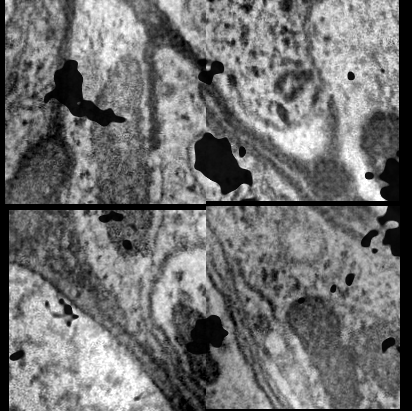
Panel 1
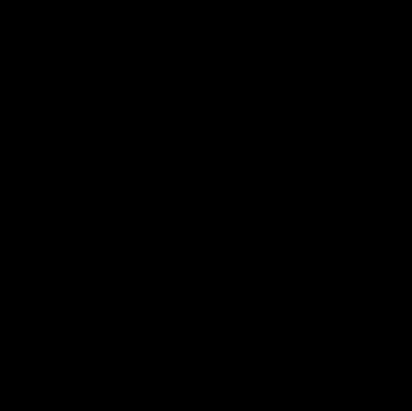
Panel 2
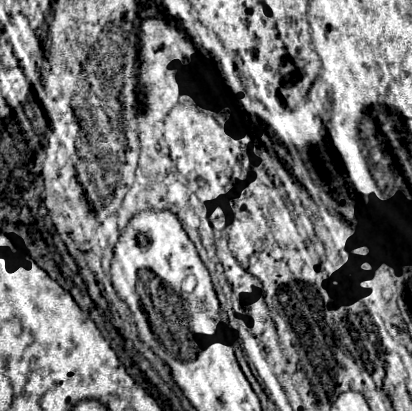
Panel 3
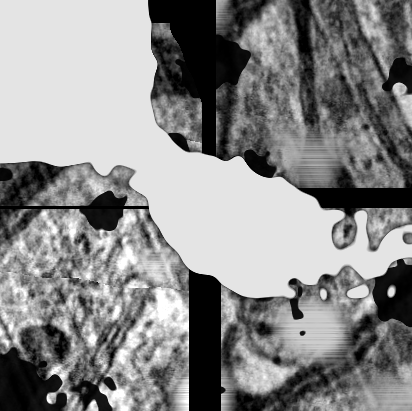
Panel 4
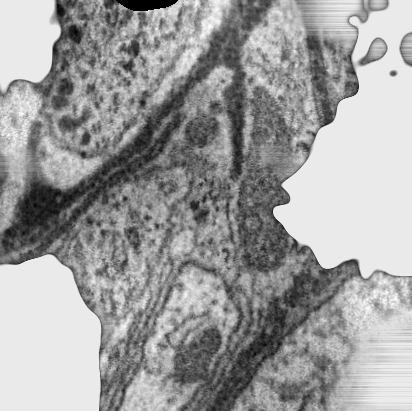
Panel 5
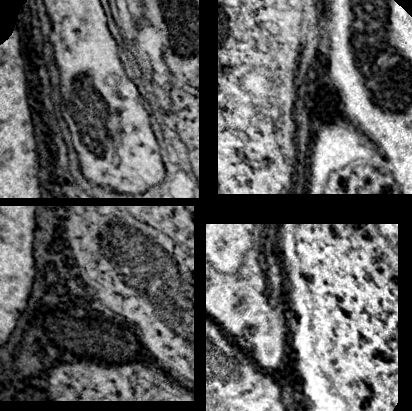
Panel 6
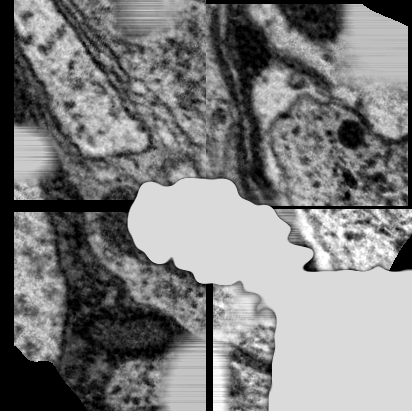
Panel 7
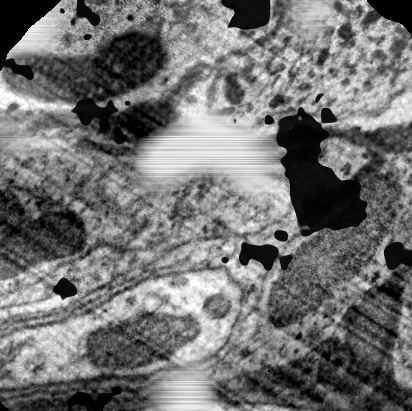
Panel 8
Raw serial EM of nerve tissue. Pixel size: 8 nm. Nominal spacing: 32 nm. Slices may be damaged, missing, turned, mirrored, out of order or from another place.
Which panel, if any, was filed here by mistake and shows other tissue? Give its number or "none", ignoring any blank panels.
none

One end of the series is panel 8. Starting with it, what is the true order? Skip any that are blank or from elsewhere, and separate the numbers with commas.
8, 3, 1, 6, 5, 4, 7

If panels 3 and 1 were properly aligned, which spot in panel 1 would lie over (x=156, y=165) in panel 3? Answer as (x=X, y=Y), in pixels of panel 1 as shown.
(x=180, y=192)

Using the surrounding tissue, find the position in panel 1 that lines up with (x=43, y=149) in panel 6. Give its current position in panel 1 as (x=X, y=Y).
(x=147, y=358)

